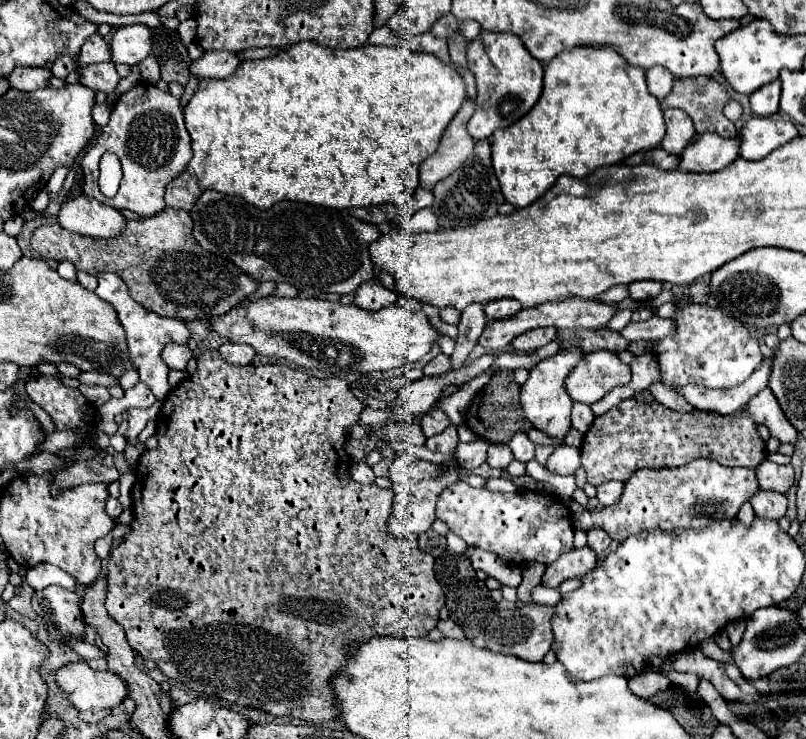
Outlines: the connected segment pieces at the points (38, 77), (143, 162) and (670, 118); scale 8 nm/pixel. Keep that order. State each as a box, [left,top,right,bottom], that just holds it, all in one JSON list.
[[8,67,52,91],[82,83,190,217],[662,109,696,155]]

